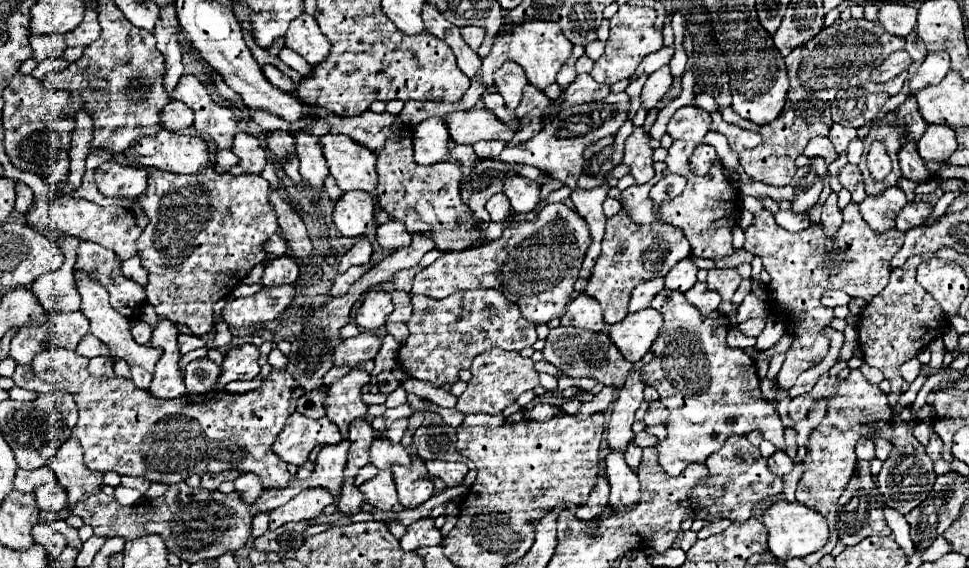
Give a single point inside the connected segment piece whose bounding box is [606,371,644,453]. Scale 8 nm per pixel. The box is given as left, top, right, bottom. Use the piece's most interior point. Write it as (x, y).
(620, 433)

